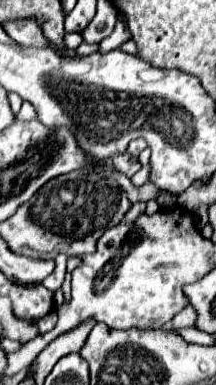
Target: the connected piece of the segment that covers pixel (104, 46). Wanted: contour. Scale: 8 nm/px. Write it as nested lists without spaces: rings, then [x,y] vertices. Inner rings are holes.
[[[118,18],[116,20],[116,26],[114,26],[114,32],[100,42],[100,52],[104,54],[104,52],[110,52],[114,48],[120,48],[128,40],[128,36],[130,34],[128,34],[128,26],[126,26],[124,18]]]

